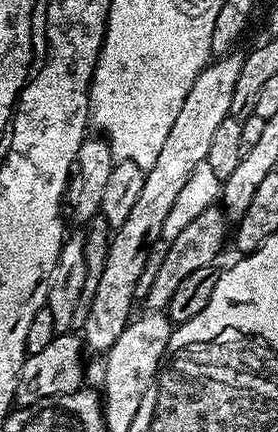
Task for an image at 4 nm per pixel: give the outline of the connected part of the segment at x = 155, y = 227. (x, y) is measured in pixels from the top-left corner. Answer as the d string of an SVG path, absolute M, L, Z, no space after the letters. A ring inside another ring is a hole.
M228 53L218 56L203 68L197 81L193 81L193 89L189 89L189 97L185 97L185 102L181 104L177 121L173 121L173 129L169 129L169 137L165 137L161 154L143 176L141 193L129 217L125 217L125 225L114 228L109 253L105 257L105 269L101 269L101 281L97 281L97 293L93 293L89 317L81 328L88 352L107 352L131 322L131 306L137 303L134 289L145 269L147 255L160 242L163 231L165 235L171 210L181 189L185 189L185 181L189 181L192 173L204 166L217 125L221 125L221 121L231 114L233 89L237 85L237 77L241 77L242 64L242 54Z

